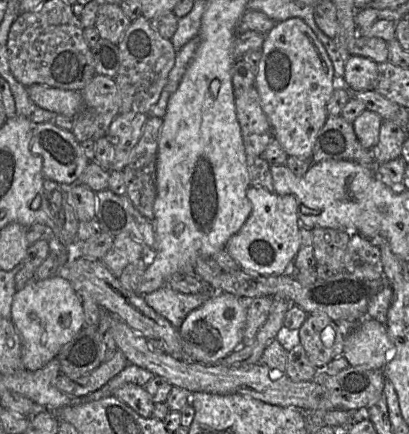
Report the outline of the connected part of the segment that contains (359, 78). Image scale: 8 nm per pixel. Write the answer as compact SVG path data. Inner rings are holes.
M350 56L345 62L343 84L350 92L374 90L378 65L369 58Z

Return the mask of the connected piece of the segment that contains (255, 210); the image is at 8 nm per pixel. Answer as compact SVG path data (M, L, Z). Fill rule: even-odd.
M250 186L246 196L252 204L252 212L244 225L226 242L225 249L244 270L252 270L263 276L278 276L285 272L301 245L298 202L293 195L278 195L263 187Z

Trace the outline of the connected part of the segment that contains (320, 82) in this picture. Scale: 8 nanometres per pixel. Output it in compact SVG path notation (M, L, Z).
M301 18L278 22L265 35L255 87L274 138L288 156L311 160L318 132L324 125L327 104L337 79L332 62L312 29Z

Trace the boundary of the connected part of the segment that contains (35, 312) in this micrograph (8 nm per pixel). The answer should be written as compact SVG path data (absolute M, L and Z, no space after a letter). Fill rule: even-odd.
M62 275L45 280L33 279L21 290L17 290L11 306L11 321L22 340L22 361L28 371L37 371L55 358L64 345L70 342L84 326L84 312L81 299L71 282Z

